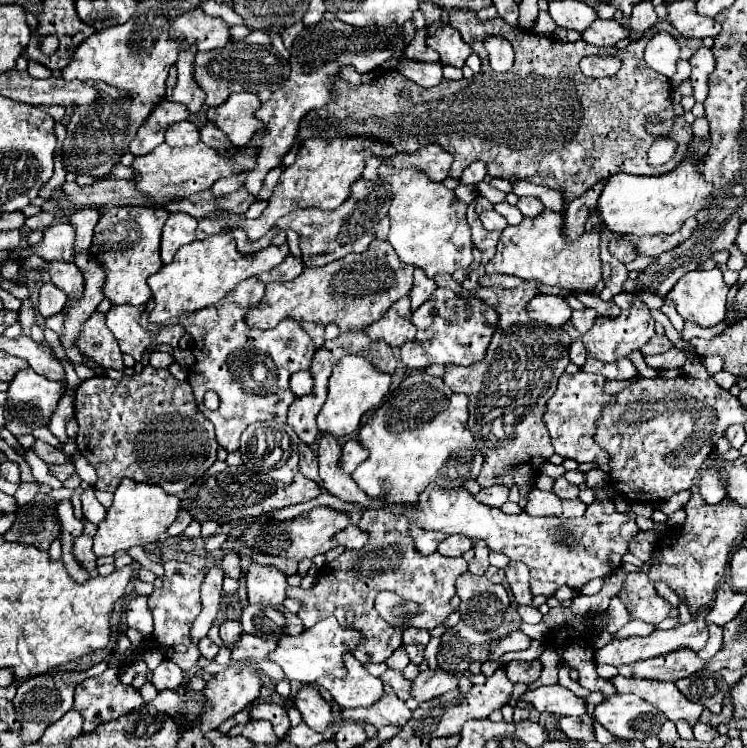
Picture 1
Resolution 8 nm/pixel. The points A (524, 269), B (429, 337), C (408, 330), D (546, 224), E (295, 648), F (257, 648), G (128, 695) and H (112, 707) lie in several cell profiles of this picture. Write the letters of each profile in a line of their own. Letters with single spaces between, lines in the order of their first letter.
A D
B
C
E
F
G H

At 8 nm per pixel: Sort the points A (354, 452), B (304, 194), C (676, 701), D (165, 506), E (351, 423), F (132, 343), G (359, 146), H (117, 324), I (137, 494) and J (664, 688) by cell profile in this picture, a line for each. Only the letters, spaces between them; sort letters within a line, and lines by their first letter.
A
B G
C J
D I
E
F H

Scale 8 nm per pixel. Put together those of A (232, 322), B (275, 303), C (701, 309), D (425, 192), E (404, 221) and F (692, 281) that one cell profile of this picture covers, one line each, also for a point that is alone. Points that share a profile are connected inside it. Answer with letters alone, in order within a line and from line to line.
A
B
C F
D E

